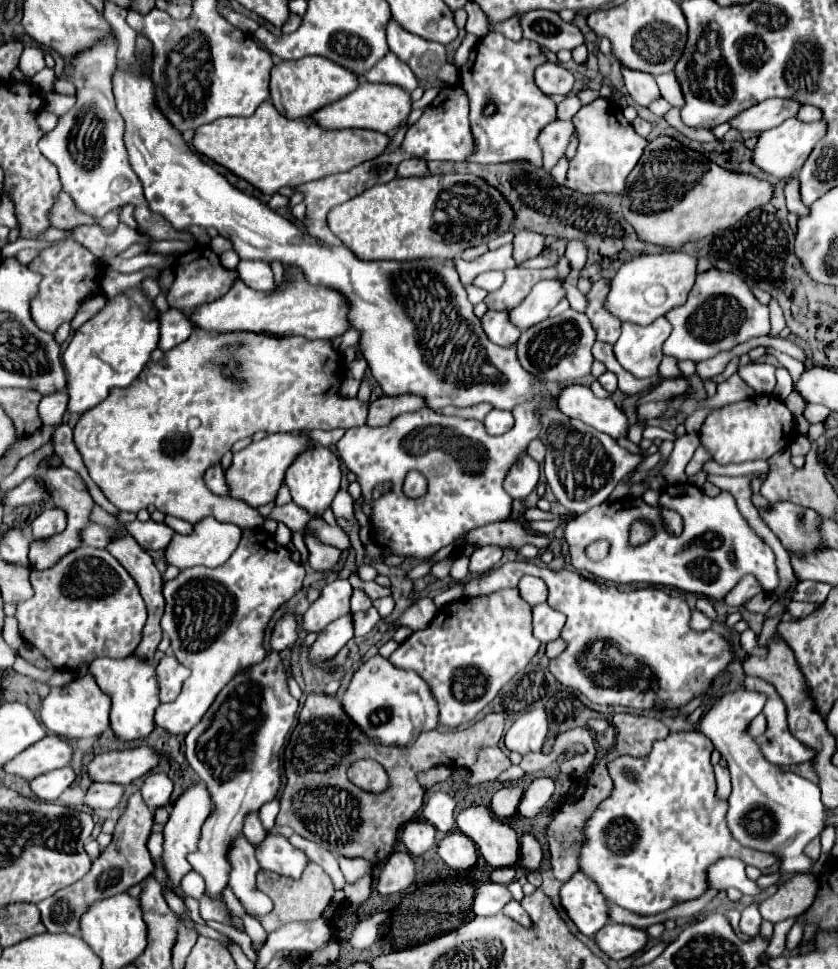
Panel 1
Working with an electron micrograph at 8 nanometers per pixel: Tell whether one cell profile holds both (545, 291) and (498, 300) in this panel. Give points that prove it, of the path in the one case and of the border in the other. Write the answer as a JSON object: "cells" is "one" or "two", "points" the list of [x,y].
{"cells":"two","points":[[509,309],[515,308],[520,304],[537,283],[551,279],[564,280]]}

